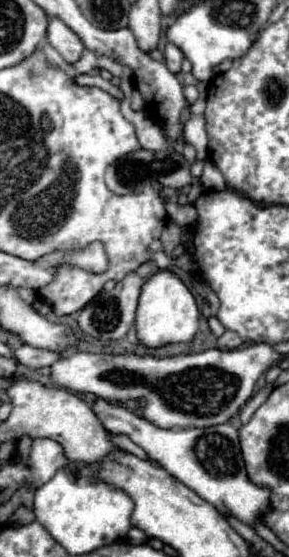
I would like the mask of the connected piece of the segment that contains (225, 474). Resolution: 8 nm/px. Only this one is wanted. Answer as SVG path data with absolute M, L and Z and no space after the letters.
M96 399L92 403L92 411L96 411L96 417L100 419L100 423L104 423L106 431L130 437L146 451L150 461L158 463L172 477L198 493L204 501L212 503L222 515L236 517L248 527L264 523L264 511L268 511L270 491L268 487L256 487L256 483L248 479L244 459L240 455L238 429L230 423L206 429L160 429L144 417L138 417L132 411L106 399Z

